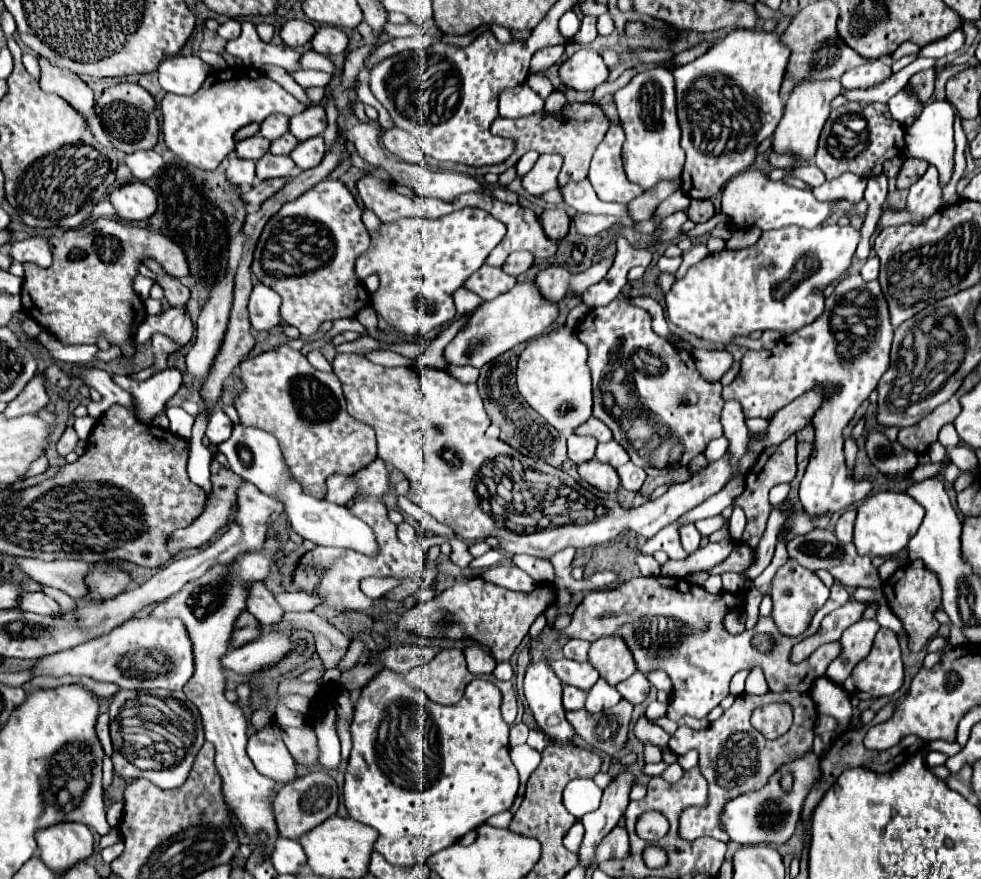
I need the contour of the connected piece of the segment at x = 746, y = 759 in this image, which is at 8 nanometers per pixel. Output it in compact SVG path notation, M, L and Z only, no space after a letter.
M788 691L786 701L794 709L794 723L788 729L782 739L764 739L750 723L750 715L756 707L770 703L770 693L764 695L748 695L742 693L736 697L734 705L722 713L720 719L710 723L706 729L690 729L686 725L680 725L678 731L670 737L670 751L676 755L684 755L690 749L696 749L700 755L698 767L708 781L708 805L706 807L688 807L680 815L680 835L684 839L693 841L698 837L710 835L720 841L728 841L726 831L722 831L722 825L718 823L718 815L722 815L722 807L726 801L746 793L762 789L768 779L778 771L780 765L786 761L798 759L804 753L812 751L812 739L814 739L814 723L816 723L816 705L808 693Z

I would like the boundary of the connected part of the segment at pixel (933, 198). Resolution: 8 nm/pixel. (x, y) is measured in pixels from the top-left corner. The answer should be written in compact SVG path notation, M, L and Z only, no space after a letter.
M928 167L924 177L920 177L910 187L910 195L904 211L884 213L878 223L878 229L890 225L902 225L902 223L918 223L930 217L940 207L942 207L942 187L938 183L938 171L934 171L934 167Z

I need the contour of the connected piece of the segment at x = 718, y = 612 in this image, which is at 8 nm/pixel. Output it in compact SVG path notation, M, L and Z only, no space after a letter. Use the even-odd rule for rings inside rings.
M634 577L622 581L616 587L590 591L584 597L584 601L576 607L572 623L566 629L560 629L558 635L566 639L586 639L590 643L606 635L618 635L620 639L626 639L626 645L630 647L636 665L642 673L660 669L666 671L672 679L674 695L668 705L668 717L672 721L680 721L684 715L702 719L728 695L730 679L742 669L760 667L768 681L768 689L778 693L788 689L808 691L816 679L824 677L828 663L832 663L832 659L840 655L842 645L838 641L822 645L798 665L790 665L788 657L792 645L812 635L812 631L818 629L820 621L828 611L842 607L850 599L848 591L840 583L834 583L830 591L830 599L816 612L810 627L800 637L782 635L778 627L774 627L772 617L758 617L752 629L744 629L742 633L734 635L724 629L724 617L732 609L746 603L746 591L722 591L712 595L704 587L692 585L678 577ZM762 631L772 633L776 639L774 651L768 655L758 653L750 643L750 639Z

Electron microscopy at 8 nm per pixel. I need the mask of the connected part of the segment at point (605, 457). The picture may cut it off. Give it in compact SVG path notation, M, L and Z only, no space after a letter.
M614 439L608 443L598 443L596 447L596 459L602 463L608 463L612 467L620 467L624 463L628 463L628 453L624 451L622 445L618 445Z

